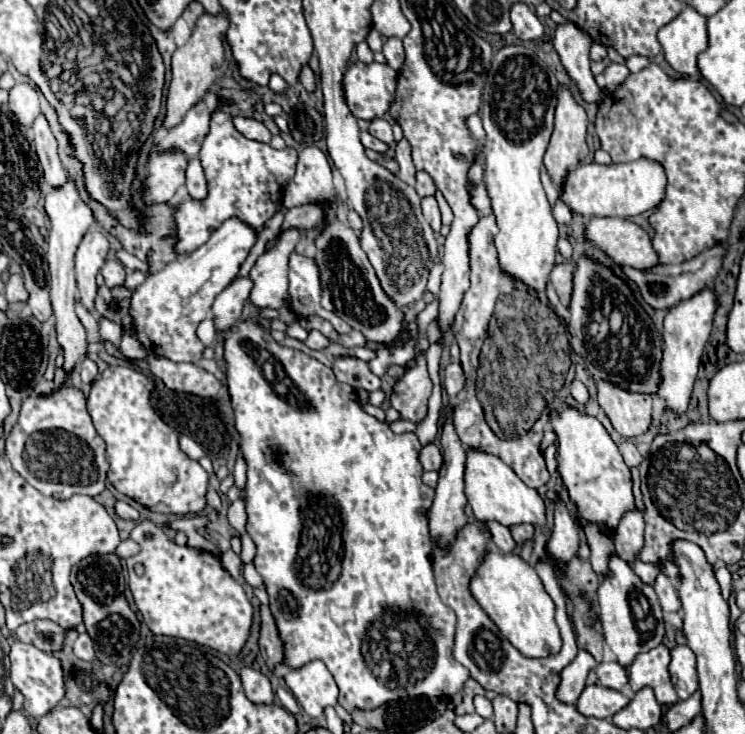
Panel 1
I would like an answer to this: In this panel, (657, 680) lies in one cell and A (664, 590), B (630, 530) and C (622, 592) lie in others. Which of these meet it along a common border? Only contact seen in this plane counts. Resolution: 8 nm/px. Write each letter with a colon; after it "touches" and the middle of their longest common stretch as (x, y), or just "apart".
A: apart
B: apart
C: touches (643, 652)

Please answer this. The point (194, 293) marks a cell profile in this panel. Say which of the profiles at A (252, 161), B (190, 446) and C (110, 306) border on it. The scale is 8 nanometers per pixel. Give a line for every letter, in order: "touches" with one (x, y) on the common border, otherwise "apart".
A: touches (219, 226)
B: apart
C: touches (129, 309)

